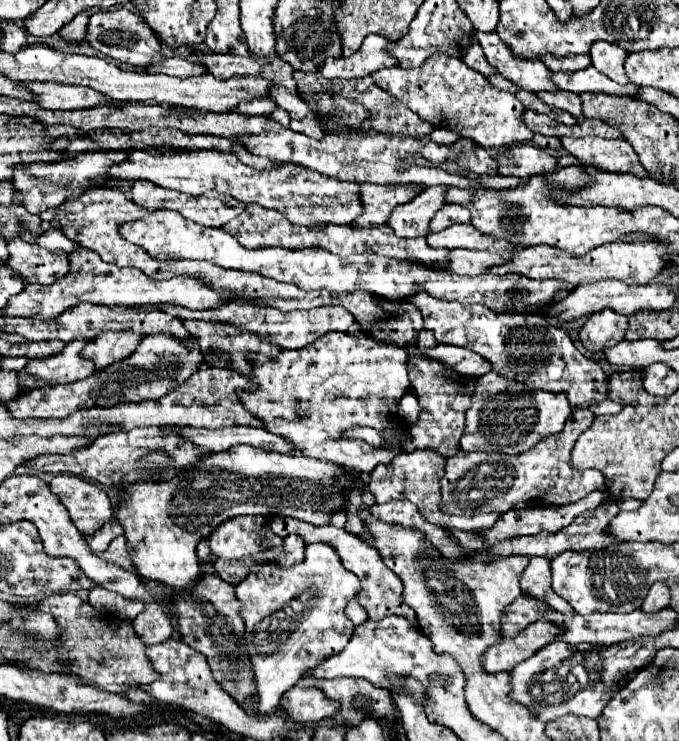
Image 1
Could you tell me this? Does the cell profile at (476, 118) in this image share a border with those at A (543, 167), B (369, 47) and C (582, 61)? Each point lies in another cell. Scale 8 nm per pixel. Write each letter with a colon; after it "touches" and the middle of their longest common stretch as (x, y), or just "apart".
A: touches (515, 144)
B: touches (384, 67)
C: apart

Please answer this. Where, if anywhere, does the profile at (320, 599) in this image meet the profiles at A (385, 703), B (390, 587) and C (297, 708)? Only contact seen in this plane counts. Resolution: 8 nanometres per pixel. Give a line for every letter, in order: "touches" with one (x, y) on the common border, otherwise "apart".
A: touches (302, 676)
B: touches (341, 562)
C: touches (284, 692)

